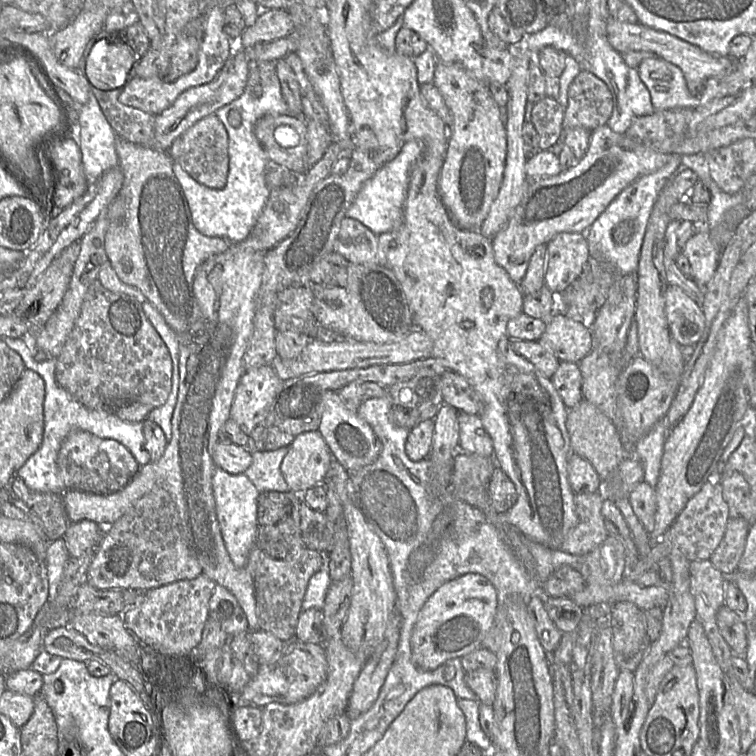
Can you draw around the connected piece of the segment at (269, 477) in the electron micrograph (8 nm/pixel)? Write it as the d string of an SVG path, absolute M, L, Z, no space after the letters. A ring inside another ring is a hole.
M288 447L274 451L252 451L252 464L245 475L259 492L287 492L289 487L281 473L280 466Z

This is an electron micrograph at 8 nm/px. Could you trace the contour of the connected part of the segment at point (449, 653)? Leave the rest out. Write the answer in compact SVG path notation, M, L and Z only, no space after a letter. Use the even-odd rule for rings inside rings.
M467 573L443 584L428 598L418 614L411 636L413 663L431 671L482 646L484 637L495 625L498 605L496 588L481 574Z

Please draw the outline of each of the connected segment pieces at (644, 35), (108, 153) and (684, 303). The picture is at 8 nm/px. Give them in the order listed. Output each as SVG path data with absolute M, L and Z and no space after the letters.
M612 18L607 21L607 36L610 44L619 52L647 51L678 66L684 73L689 91L694 96L701 96L706 89L707 81L713 77L729 74L734 68L733 58L710 54L701 48L688 43L672 34L645 26L639 22L622 22Z
M90 92L88 101L79 106L77 117L79 122L78 143L82 153L85 176L89 185L106 171L118 165L118 156L115 148L118 136L104 116L92 92Z
M673 284L668 285L665 296L666 319L672 337L684 348L693 349L705 329L701 304Z

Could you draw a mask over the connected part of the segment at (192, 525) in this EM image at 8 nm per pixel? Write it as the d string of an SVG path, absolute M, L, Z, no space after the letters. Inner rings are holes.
M241 241L204 260L197 268L192 291L199 304L201 317L178 335L179 389L171 420L171 439L161 458L140 466L129 483L116 492L94 494L67 489L62 494L70 523L88 519L106 528L153 488L160 486L166 489L177 507L181 537L199 562L202 573L235 596L245 613L249 630L259 629L255 572L264 552L254 546L243 568L233 564L216 517L212 490L216 465L211 453L218 442L219 430L231 418L234 392L244 372L243 356L253 331L266 252L247 247L246 242Z

